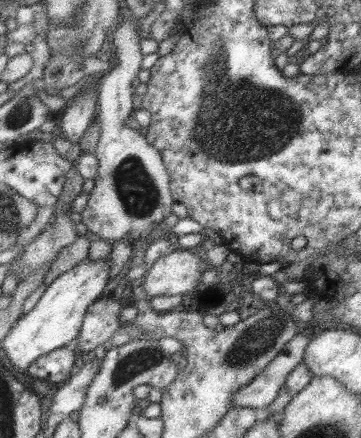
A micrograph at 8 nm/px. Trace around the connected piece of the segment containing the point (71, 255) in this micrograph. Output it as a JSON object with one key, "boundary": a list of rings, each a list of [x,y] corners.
{"boundary":[[[88,234],[80,235],[75,238],[72,244],[61,248],[57,257],[50,263],[42,284],[45,286],[51,284],[53,279],[56,279],[61,273],[72,269],[79,261],[87,258],[87,249],[91,238]]]}

